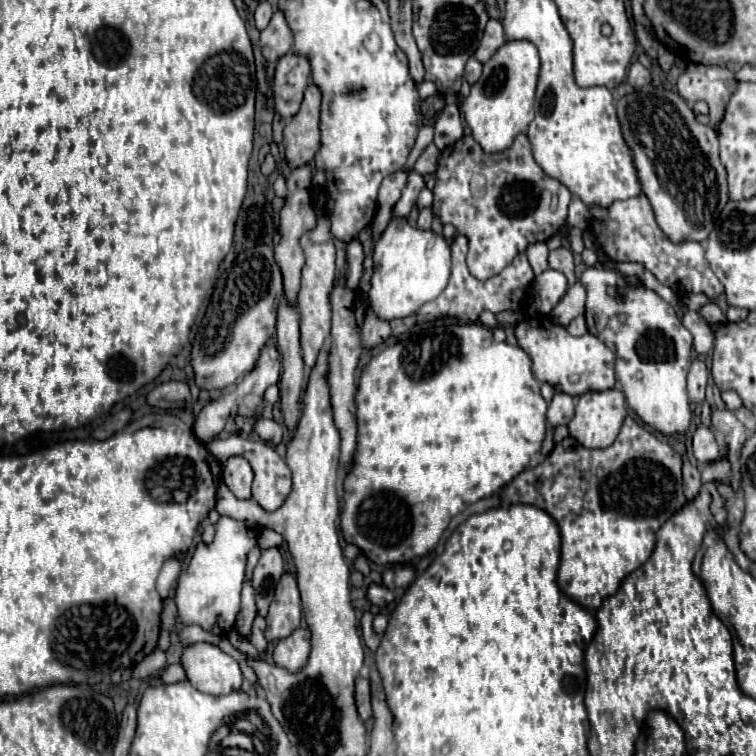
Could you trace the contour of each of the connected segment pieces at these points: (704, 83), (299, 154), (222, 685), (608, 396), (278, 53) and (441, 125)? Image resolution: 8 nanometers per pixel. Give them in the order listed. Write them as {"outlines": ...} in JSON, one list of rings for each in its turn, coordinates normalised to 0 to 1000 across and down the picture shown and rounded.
{"outlines":[[[[911,85],[896,106],[896,122],[906,132],[933,132],[938,138],[940,169],[948,169],[964,127],[972,122],[975,106],[967,93],[933,85]]],[[[411,111],[403,119],[398,146],[374,169],[377,212],[382,222],[403,220],[422,198],[422,140],[425,122],[417,111]]],[[[266,849],[250,854],[239,868],[247,899],[266,915],[298,921],[319,910],[321,892],[316,876],[290,854]]],[[[819,513],[776,519],[761,526],[761,548],[758,548],[758,556],[750,561],[750,566],[753,566],[755,579],[761,579],[774,593],[803,593],[816,579],[827,550],[829,550],[829,534]]],[[[366,13],[351,40],[345,40],[345,66],[356,82],[366,82],[388,61],[388,42],[377,29],[372,13]]],[[[591,138],[578,153],[575,153],[575,190],[583,193],[583,198],[599,188],[604,188],[612,180],[612,164],[607,153],[604,138]]]]}

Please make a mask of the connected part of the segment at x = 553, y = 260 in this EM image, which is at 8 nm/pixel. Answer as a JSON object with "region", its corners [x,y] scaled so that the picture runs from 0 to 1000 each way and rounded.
{"region":[[[747,325],[731,331],[726,336],[726,354],[739,360],[758,360],[758,333]]]}

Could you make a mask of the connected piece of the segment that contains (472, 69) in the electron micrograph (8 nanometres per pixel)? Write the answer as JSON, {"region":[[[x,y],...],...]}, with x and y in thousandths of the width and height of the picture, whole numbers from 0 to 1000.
{"region":[[[623,77],[615,87],[615,103],[620,111],[628,111],[634,106],[634,101],[636,101],[636,85],[628,77]]]}

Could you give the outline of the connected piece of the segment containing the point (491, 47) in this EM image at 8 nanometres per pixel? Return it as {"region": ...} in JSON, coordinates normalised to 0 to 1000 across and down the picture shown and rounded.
{"region":[[[647,26],[644,37],[642,37],[642,48],[636,53],[636,61],[628,69],[628,77],[642,85],[642,79],[647,79],[647,74],[652,74],[652,69],[657,69],[657,63],[663,63],[663,58],[668,56],[668,45],[665,45],[665,34],[660,26]]]}

